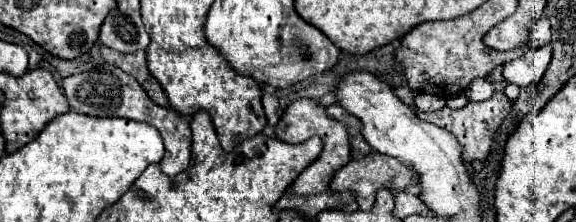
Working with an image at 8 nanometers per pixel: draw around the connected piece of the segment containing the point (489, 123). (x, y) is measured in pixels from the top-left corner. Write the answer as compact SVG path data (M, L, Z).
M495 92L489 100L483 100L483 102L469 102L465 108L459 108L459 110L451 110L451 108L441 108L441 110L435 110L435 112L417 112L417 116L425 122L433 122L435 126L439 128L445 128L447 132L451 132L457 142L461 144L461 158L463 162L471 164L473 160L479 160L483 162L487 158L487 154L491 151L491 140L497 132L497 128L501 126L503 118L509 114L513 102L503 94L503 92Z

